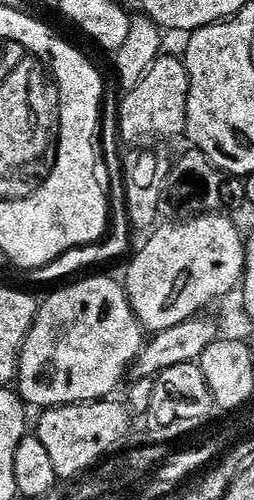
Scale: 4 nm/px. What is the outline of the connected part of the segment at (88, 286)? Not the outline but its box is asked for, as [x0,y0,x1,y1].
[16,277,144,411]

